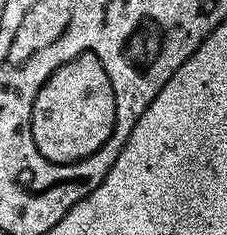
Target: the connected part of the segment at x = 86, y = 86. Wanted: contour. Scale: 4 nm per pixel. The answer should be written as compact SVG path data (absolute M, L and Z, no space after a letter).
M82 56L64 66L54 66L48 78L34 90L34 120L28 120L30 142L44 152L44 162L54 168L74 168L98 156L114 138L118 126L116 88L110 88L94 56Z

